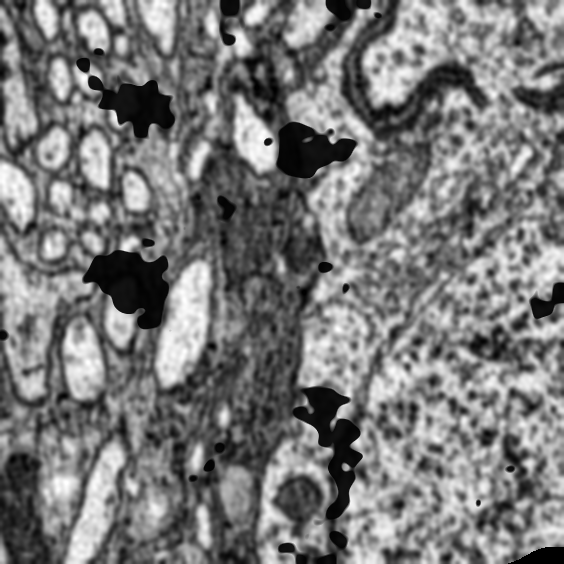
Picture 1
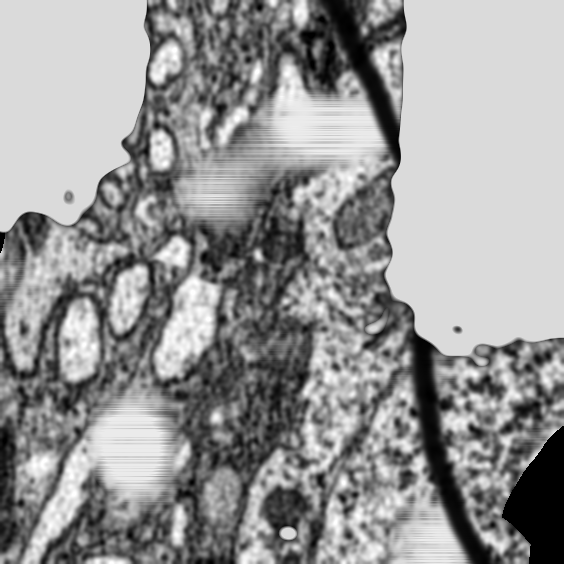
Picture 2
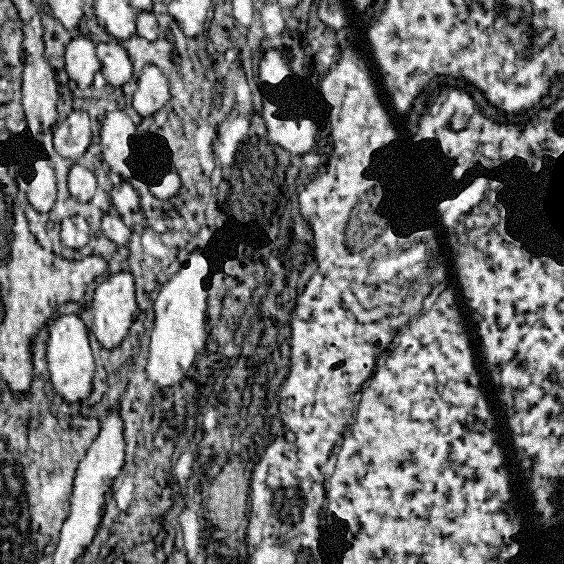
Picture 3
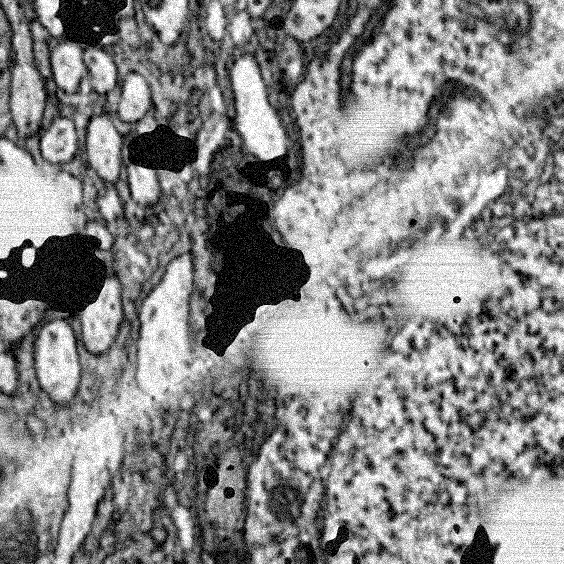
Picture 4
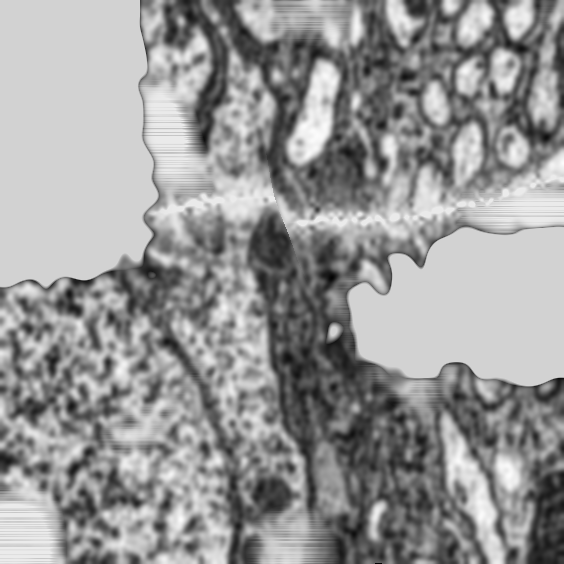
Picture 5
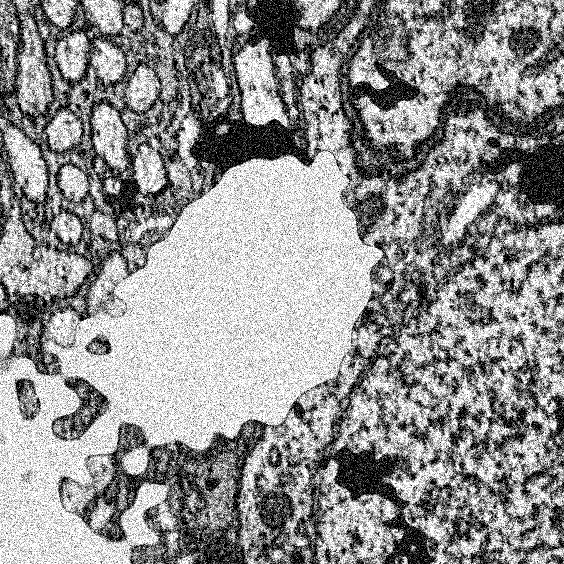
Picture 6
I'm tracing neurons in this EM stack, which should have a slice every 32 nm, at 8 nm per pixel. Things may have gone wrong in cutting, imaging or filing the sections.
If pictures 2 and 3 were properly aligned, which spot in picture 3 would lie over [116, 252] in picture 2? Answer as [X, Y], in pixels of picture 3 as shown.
[92, 271]

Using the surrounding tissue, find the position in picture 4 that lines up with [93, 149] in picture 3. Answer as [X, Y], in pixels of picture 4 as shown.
[80, 157]

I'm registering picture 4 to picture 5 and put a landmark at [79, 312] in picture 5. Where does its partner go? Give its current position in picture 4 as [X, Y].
[477, 319]

